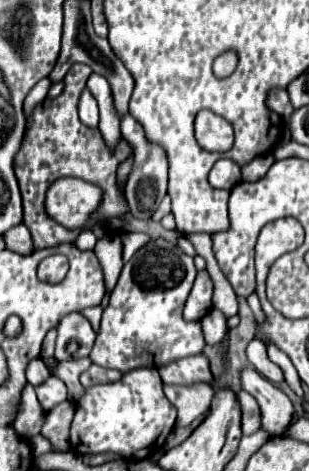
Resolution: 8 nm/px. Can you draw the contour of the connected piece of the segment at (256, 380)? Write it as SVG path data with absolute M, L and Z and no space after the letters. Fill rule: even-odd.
M249 367L241 371L241 389L255 397L255 401L259 403L263 429L273 437L283 435L293 421L293 405L287 395Z

